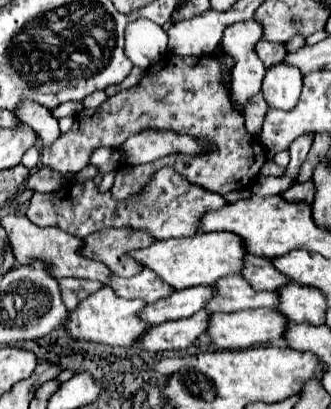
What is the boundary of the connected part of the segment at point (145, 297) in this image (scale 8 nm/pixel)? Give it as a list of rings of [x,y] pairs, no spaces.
[[[142,269],[130,279],[110,275],[108,287],[112,287],[112,291],[122,299],[142,299],[144,303],[154,303],[172,293],[172,287],[164,287],[164,283],[160,283],[160,279],[156,279],[148,269]]]

